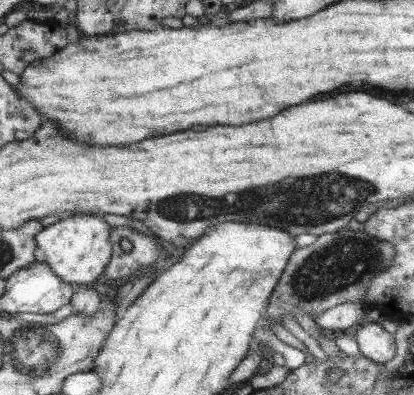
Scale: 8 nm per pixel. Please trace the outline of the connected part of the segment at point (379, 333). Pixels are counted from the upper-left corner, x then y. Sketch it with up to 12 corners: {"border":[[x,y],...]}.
{"border":[[378,322],[359,327],[361,355],[383,365],[397,352],[393,333]]}

